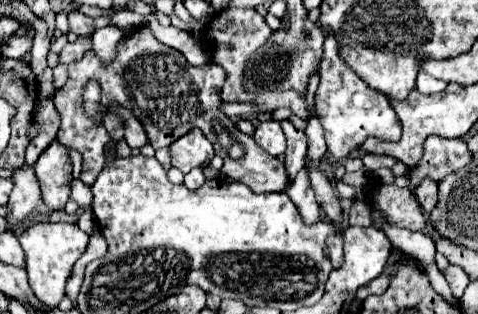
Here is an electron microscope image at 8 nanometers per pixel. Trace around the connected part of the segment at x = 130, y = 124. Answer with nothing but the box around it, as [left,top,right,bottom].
[125,117,149,149]

